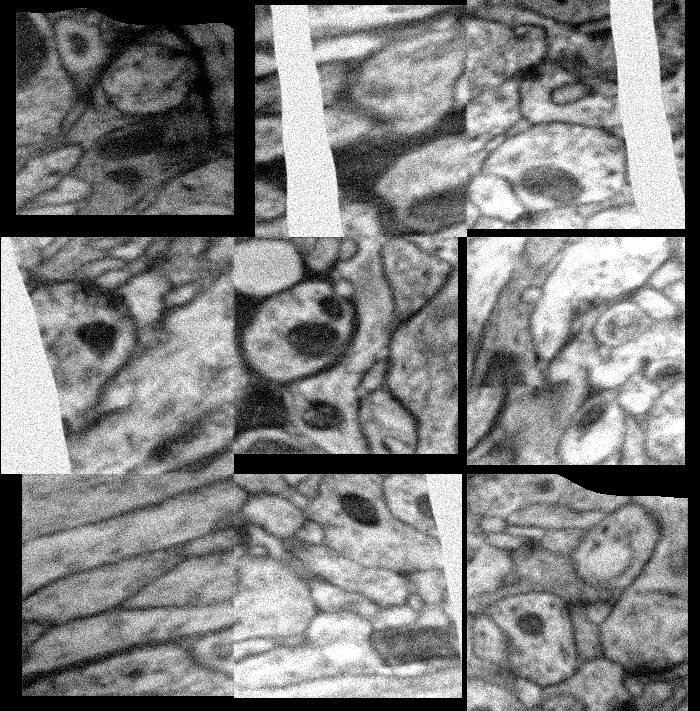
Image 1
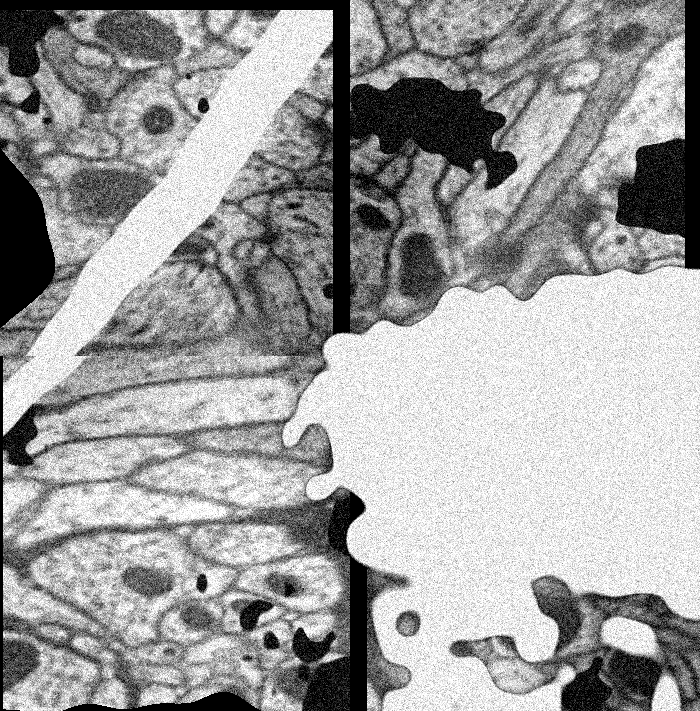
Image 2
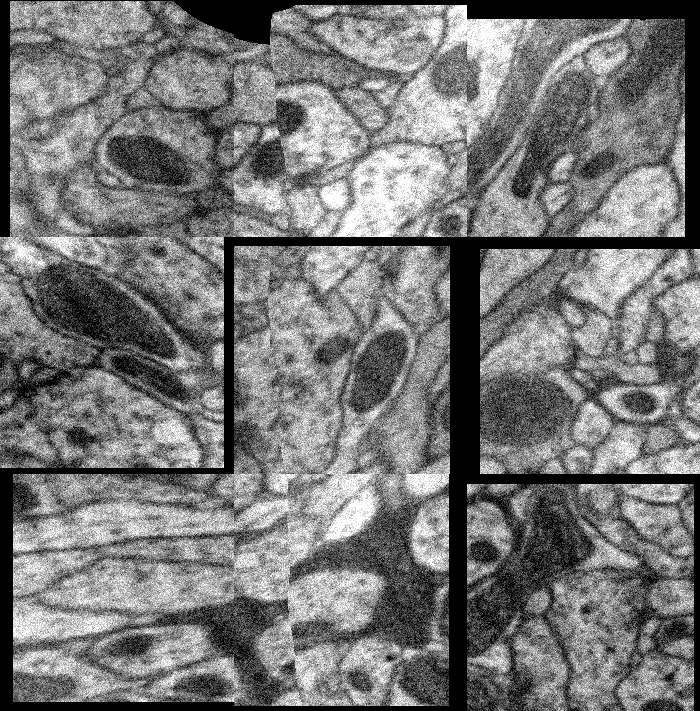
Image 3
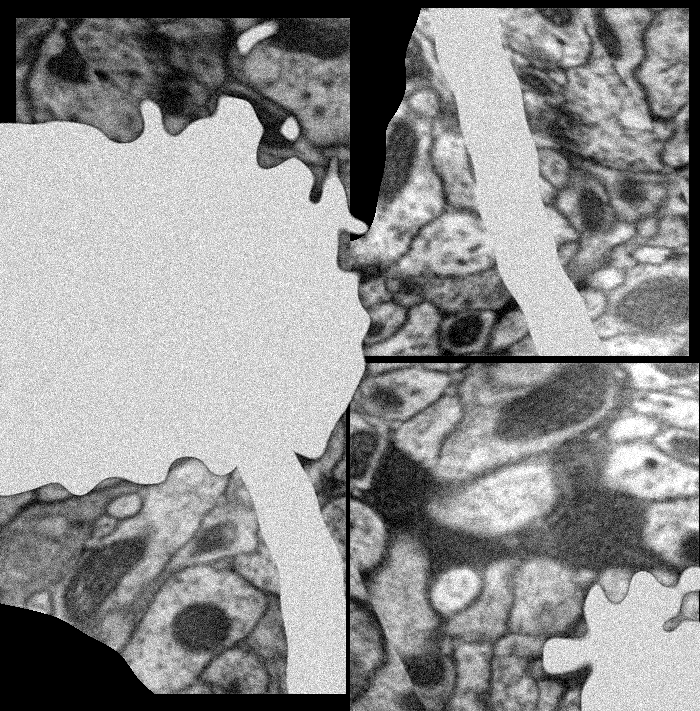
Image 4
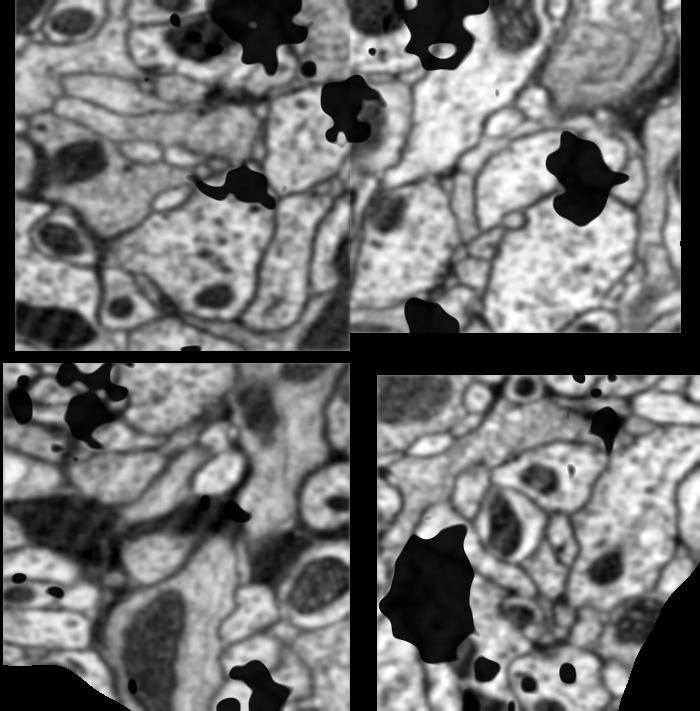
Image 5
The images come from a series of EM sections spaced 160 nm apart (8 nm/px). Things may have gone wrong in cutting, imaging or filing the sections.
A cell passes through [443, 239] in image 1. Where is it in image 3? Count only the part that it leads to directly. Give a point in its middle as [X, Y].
[661, 524]

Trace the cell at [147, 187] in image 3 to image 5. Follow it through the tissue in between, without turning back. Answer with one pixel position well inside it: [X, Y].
[78, 18]

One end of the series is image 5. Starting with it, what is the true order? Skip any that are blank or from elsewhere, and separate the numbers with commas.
5, 4, 3, 2, 1

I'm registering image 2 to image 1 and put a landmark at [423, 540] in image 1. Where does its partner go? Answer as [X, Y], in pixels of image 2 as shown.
[260, 159]

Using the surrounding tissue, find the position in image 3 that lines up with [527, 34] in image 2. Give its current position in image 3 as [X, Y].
[494, 147]

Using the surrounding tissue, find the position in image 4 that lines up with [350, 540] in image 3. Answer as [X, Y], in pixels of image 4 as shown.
[446, 569]

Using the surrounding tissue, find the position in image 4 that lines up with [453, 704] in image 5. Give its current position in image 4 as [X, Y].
[631, 13]

